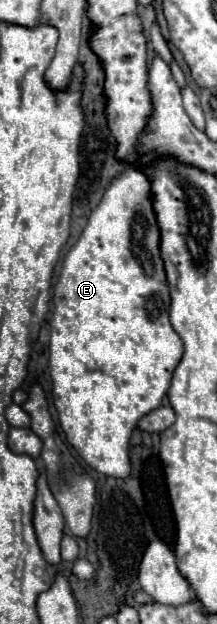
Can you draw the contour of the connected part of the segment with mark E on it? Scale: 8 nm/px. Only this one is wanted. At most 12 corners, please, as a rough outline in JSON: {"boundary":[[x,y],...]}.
{"boundary":[[117,176],[63,260],[58,422],[105,476],[183,356],[149,182]]}

